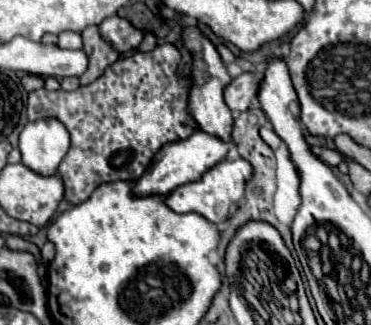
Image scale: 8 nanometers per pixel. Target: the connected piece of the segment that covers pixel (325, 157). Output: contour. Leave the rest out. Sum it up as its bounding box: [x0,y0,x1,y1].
[310,146,346,167]

